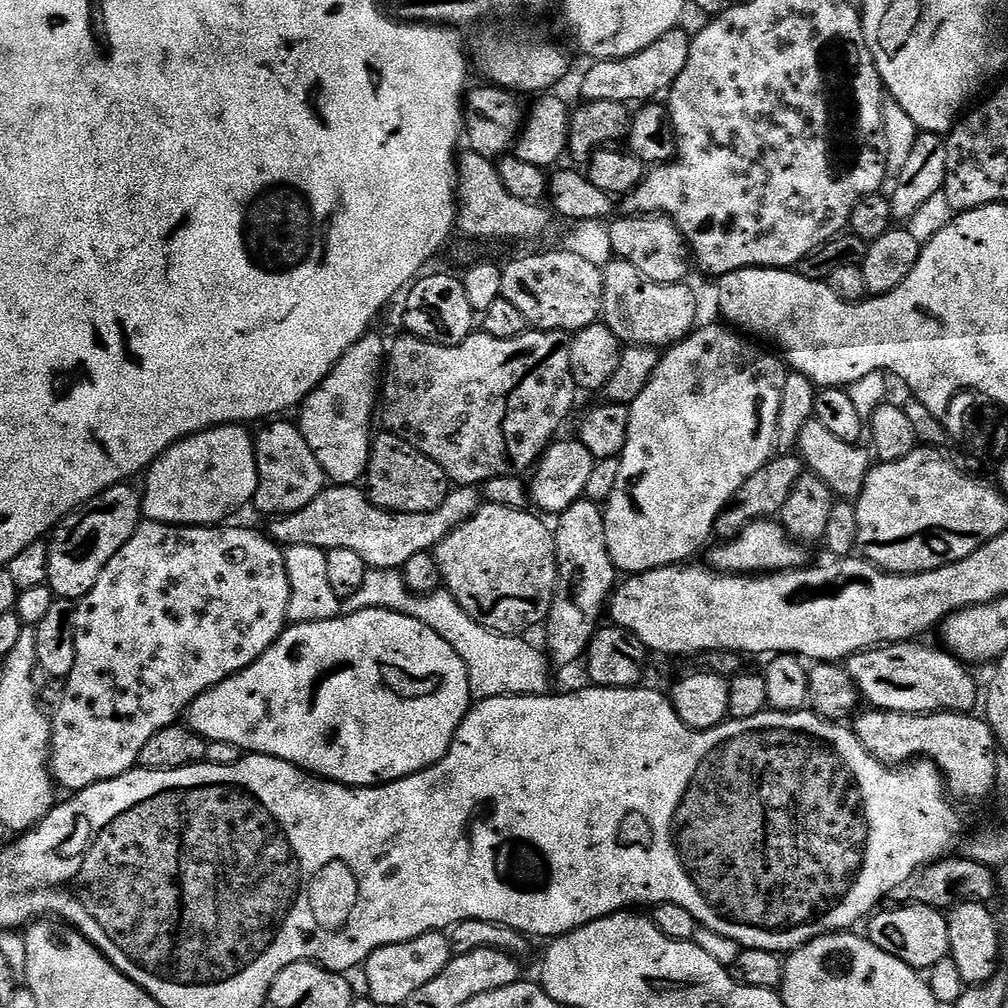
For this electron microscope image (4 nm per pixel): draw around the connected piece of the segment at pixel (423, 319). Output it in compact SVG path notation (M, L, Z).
M444 272L438 273L437 276L428 275L421 275L403 297L403 331L409 336L417 336L435 344L461 344L467 336L473 335L474 325L478 320L478 314L466 299L463 279L459 275L447 276Z

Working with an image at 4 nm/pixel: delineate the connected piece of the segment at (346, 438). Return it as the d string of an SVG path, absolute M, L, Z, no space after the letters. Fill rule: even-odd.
M369 330L367 334L326 374L326 378L299 405L300 433L306 438L318 466L332 484L359 485L365 479L368 459L372 453L372 415L378 412L378 397L382 392L382 377L386 371L386 340Z

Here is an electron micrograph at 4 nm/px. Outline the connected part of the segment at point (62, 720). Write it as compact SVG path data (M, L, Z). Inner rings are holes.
M157 520L141 522L135 534L106 562L106 570L98 574L94 590L86 594L76 604L76 649L74 650L74 670L63 681L64 693L60 696L60 705L56 713L51 713L52 742L50 745L50 771L53 781L68 794L75 794L94 786L98 782L113 780L123 772L133 771L137 767L142 746L158 734L158 730L169 728L187 713L203 692L218 686L226 678L238 674L250 666L268 647L284 632L289 623L288 607L290 606L291 586L284 561L284 548L272 539L271 535L255 532L252 528L224 528L228 526L181 526L163 524Z

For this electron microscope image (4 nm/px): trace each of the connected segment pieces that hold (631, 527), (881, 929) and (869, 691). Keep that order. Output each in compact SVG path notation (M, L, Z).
M723 323L720 324L708 324L705 328L703 326L697 327L692 335L667 349L657 359L656 369L653 370L651 378L648 379L646 386L640 391L638 398L632 401L628 409L630 426L626 434L626 446L618 457L620 462L618 482L614 486L614 494L610 494L610 498L603 505L604 521L606 522L606 546L610 550L610 558L614 562L614 566L621 573L649 572L659 568L680 566L691 561L688 559L708 539L713 539L716 519L731 504L736 492L742 490L742 486L746 486L746 478L754 478L754 474L758 474L758 470L762 470L762 466L766 466L777 451L778 414L782 402L782 390L786 386L789 369L779 355L776 355L777 357L771 356L767 352L767 350L769 351L767 347L745 338L739 331L733 330Z
M915 902L905 903L905 908L892 908L889 912L880 910L867 921L866 935L878 946L878 950L886 950L886 954L894 954L906 966L917 970L927 970L938 962L949 959L950 930L947 915L941 909L931 908Z
M920 642L886 644L849 656L846 671L861 697L869 700L871 707L886 712L919 716L930 716L933 712L975 713L982 700L982 688L968 673L969 665L947 650L916 643Z

